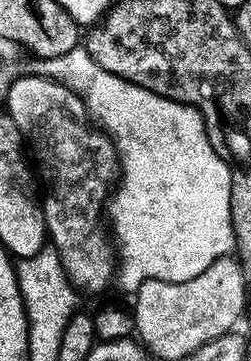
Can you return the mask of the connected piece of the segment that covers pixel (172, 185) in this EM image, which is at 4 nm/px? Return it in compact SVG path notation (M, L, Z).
M84 46L72 48L67 54L63 54L59 58L51 58L50 60L40 59L37 65L31 68L31 72L32 75L46 76L49 80L58 80L60 84L67 86L85 103L85 109L89 111L90 117L113 138L113 144L117 148L117 155L119 157L119 187L116 189L115 195L111 200L111 220L113 216L114 228L112 228L112 231L115 233L115 240L119 245L119 260L121 263L119 268L119 284L121 280L122 286L129 291L129 294L136 293L138 286L148 280L171 282L172 284L187 282L191 278L203 274L203 270L207 270L207 266L211 266L217 260L226 259L234 251L229 165L225 163L223 158L219 158L219 154L215 154L215 150L209 141L209 135L205 129L203 118L196 108L192 108L189 104L180 104L174 100L163 98L159 94L155 94L151 90L131 82L127 76L116 76L107 70L103 70L103 66L99 66L99 62L95 62L95 58L91 58L91 54Z

